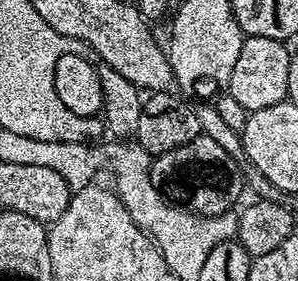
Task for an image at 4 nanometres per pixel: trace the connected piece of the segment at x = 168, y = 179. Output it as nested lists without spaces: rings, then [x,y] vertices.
[[[207,132],[199,137],[181,144],[181,148],[173,148],[173,152],[158,155],[151,163],[152,179],[160,187],[176,186],[177,189],[195,190],[195,198],[185,202],[186,209],[204,216],[223,214],[230,208],[231,202],[227,193],[231,185],[237,182],[237,166],[231,163],[227,150],[215,138],[210,138]]]

